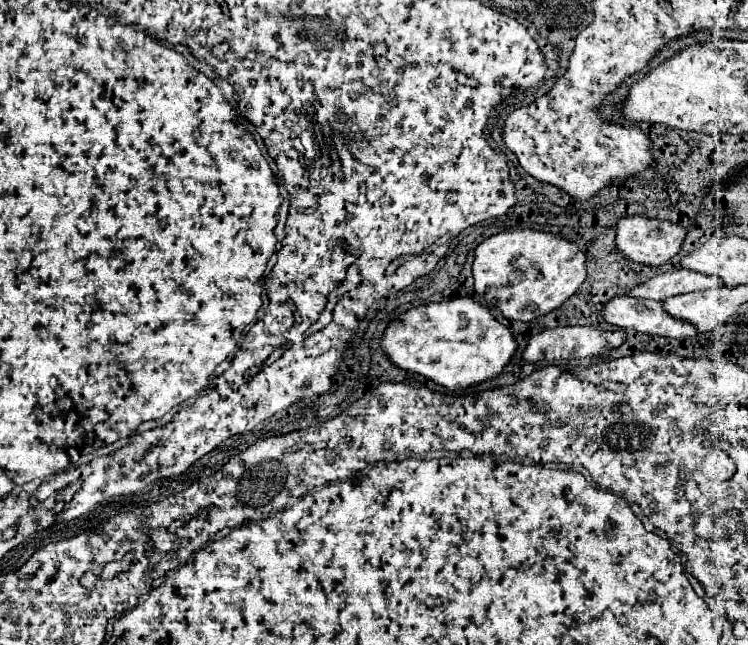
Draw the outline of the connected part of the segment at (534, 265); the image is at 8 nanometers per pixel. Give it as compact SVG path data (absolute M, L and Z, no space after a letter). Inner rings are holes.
M510 230L490 236L474 250L474 288L508 320L530 322L564 304L586 280L586 256L574 242L538 230Z

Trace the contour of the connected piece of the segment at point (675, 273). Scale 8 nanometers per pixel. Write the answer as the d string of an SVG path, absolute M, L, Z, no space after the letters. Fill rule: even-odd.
M670 270L666 274L654 276L652 280L636 286L630 290L630 296L642 298L642 300L666 300L670 296L688 294L696 290L710 290L710 288L722 288L724 282L714 276L698 274L692 270Z

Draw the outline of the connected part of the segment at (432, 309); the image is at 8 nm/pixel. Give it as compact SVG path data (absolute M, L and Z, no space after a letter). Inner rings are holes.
M452 298L442 300L436 304L424 304L418 308L412 308L404 314L404 326L390 326L382 338L382 348L388 354L388 358L402 370L416 372L424 378L430 378L450 392L462 392L468 386L482 384L484 380L492 380L500 376L504 366L512 360L518 344L510 332L508 326L500 324L486 306L472 298Z

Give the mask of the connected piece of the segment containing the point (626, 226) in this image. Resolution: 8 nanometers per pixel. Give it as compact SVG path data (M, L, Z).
M630 216L622 218L616 226L616 246L618 250L632 262L646 264L646 266L662 266L668 264L680 250L686 238L686 230L678 224L664 222L664 220L650 220L644 216Z

